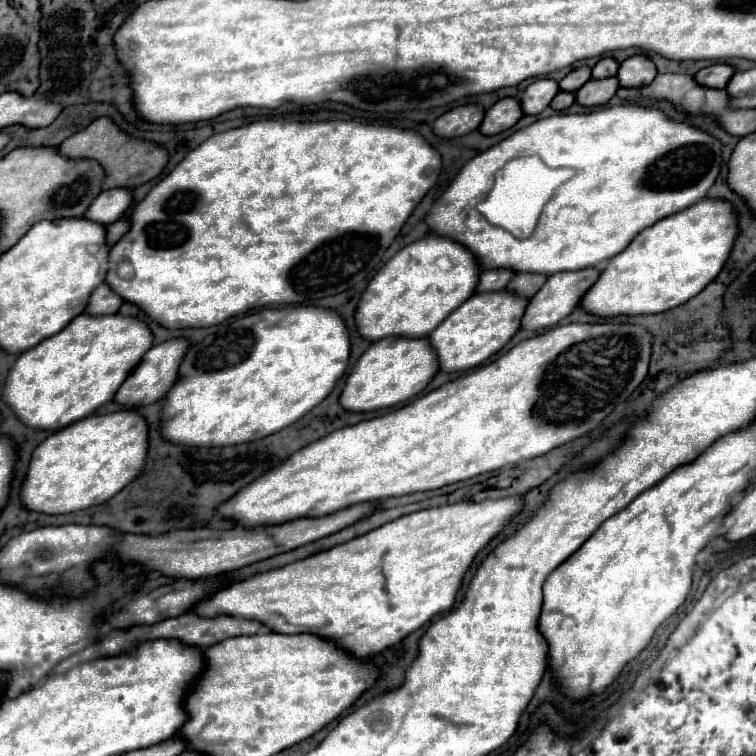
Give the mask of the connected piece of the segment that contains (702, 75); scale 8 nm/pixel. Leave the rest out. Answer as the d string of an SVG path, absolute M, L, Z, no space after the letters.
M718 63L718 65L710 65L702 71L696 73L696 81L702 85L710 85L716 89L722 89L728 85L728 81L732 79L732 75L736 73L736 69L732 65L726 63Z

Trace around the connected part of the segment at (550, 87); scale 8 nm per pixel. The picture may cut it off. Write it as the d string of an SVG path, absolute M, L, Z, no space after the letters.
M538 79L534 81L526 91L524 95L520 97L520 103L522 103L522 109L524 113L528 115L536 115L540 113L550 101L552 97L558 93L558 83L554 79Z

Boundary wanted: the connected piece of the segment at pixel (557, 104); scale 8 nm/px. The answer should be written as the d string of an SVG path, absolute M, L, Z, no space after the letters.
M560 91L560 93L554 97L554 101L552 101L550 105L552 105L556 111L562 111L562 109L570 107L574 101L576 101L574 93L566 93L566 91Z

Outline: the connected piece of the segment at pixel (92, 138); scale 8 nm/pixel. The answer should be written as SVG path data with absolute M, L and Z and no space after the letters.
M100 117L100 119L92 121L86 129L68 137L58 147L58 151L64 157L96 159L106 169L106 181L104 181L102 189L114 189L114 187L134 189L134 187L158 177L164 171L164 167L168 165L168 151L164 147L160 147L152 141L142 141L142 139L130 137L110 117Z

